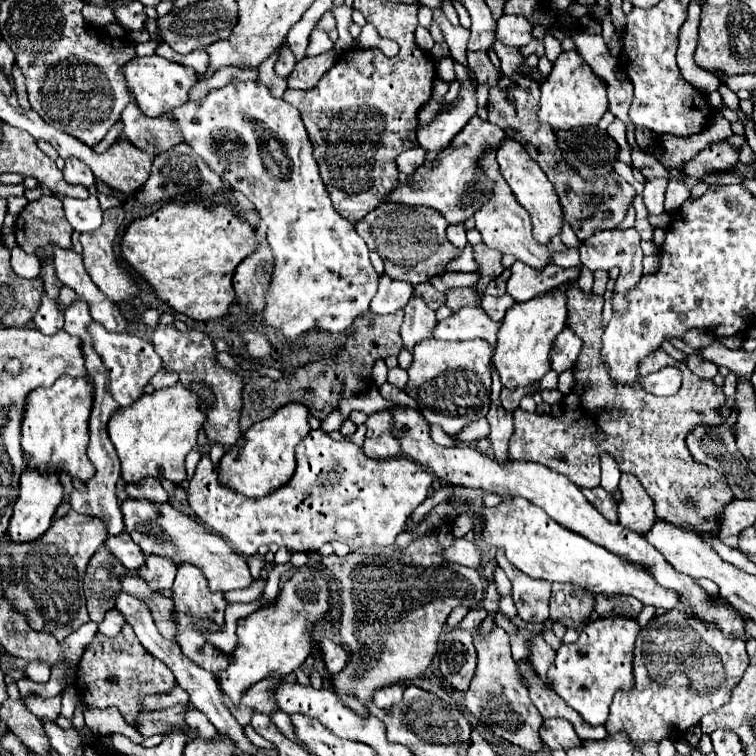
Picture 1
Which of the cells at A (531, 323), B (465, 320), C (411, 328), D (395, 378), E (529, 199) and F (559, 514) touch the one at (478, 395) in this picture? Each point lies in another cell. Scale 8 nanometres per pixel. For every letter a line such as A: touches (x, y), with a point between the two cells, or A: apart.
A: touches (491, 357)
B: touches (465, 340)
C: touches (420, 342)
D: touches (407, 379)
E: apart
F: touches (425, 417)

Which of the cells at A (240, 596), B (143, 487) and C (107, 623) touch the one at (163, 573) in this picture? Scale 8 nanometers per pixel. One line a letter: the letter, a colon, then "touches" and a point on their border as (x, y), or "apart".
A: apart
B: apart
C: apart

